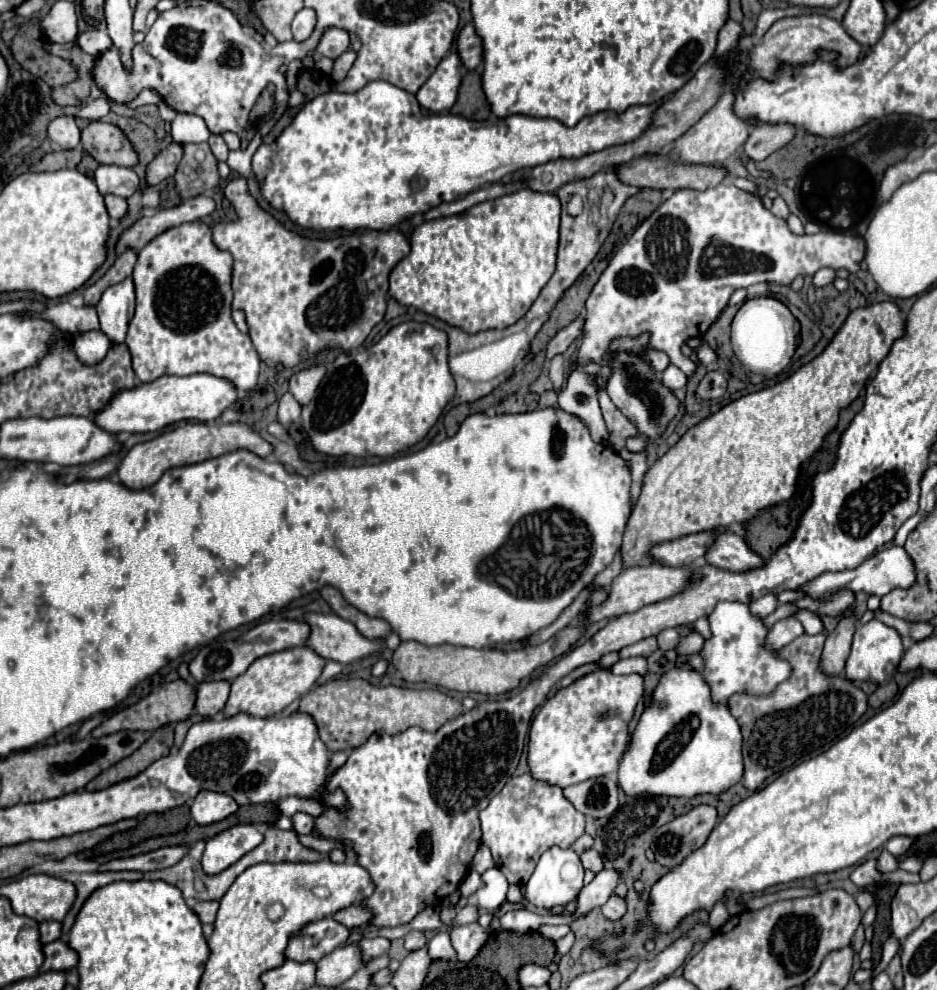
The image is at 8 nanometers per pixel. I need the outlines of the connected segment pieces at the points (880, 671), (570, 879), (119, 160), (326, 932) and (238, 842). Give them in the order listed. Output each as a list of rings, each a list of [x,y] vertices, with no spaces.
[[[870,620],[862,626],[856,628],[854,632],[854,640],[852,640],[852,650],[850,650],[850,656],[846,660],[846,678],[852,680],[852,682],[862,682],[862,680],[870,680],[870,682],[876,682],[876,684],[882,684],[886,680],[886,676],[890,676],[896,666],[900,664],[902,660],[902,654],[904,654],[904,648],[902,648],[902,638],[900,634],[882,624],[880,620]]]
[[[552,846],[540,856],[536,870],[526,884],[526,898],[534,908],[550,910],[554,906],[566,906],[574,902],[582,886],[584,886],[584,866],[580,864],[580,856],[572,848],[562,850],[558,846]]]
[[[90,122],[82,130],[80,144],[98,164],[134,166],[138,162],[132,144],[114,124]]]
[[[332,918],[312,922],[292,936],[286,948],[286,958],[296,962],[318,962],[320,958],[328,956],[334,948],[342,946],[348,940],[348,936],[350,930]]]
[[[252,824],[232,826],[206,842],[206,850],[202,854],[202,868],[208,876],[214,876],[232,866],[234,862],[238,862],[260,842],[262,834],[256,830],[256,826]]]

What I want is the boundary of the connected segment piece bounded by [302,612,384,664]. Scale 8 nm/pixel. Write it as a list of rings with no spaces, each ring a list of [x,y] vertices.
[[[304,612],[302,622],[310,626],[310,636],[306,640],[306,646],[310,646],[326,660],[352,664],[384,648],[384,642],[366,640],[352,622],[336,614]]]

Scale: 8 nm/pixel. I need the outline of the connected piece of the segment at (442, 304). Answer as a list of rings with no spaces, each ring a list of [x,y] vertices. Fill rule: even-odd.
[[[520,188],[516,192],[480,202],[462,214],[428,220],[414,228],[410,254],[390,272],[388,294],[402,306],[414,306],[466,332],[506,328],[520,320],[556,268],[560,230],[560,200],[554,194]]]

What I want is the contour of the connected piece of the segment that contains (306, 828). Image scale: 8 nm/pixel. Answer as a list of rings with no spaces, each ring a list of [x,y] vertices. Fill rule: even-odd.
[[[304,812],[294,814],[292,824],[298,834],[312,834],[314,832],[314,818],[310,814],[304,814]]]

